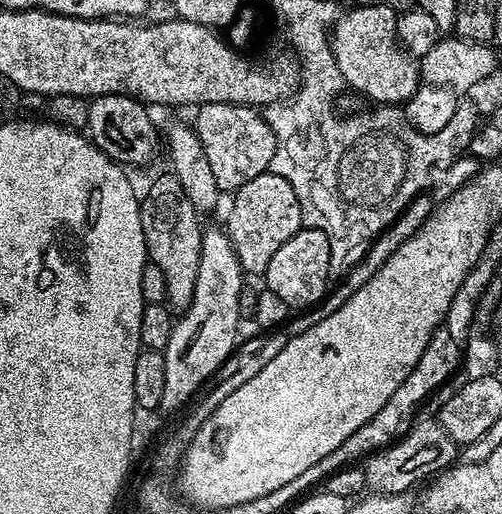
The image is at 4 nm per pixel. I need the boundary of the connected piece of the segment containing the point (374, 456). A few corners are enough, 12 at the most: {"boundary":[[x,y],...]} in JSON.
{"boundary":[[417,418],[363,460],[364,485],[403,495],[453,466],[439,418]]}

